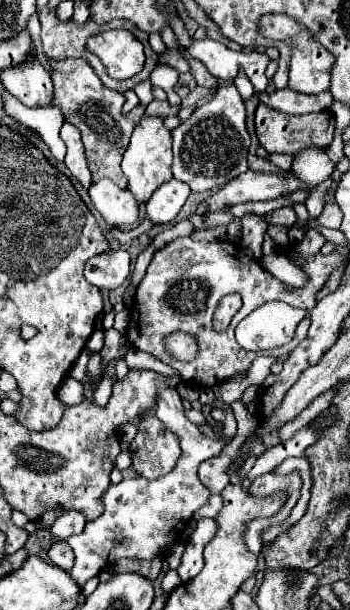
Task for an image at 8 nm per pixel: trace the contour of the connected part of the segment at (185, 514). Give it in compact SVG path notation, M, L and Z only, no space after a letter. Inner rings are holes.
M171 386L159 388L155 414L165 426L169 426L169 430L173 430L181 438L179 462L169 474L165 474L165 478L153 482L145 482L145 478L129 478L121 480L119 484L111 484L105 490L105 494L101 496L105 504L103 514L87 522L81 534L69 536L65 540L75 552L75 566L71 570L71 576L75 578L75 582L79 582L79 586L83 586L89 578L93 578L105 566L117 562L119 558L155 558L155 554L159 554L163 546L171 544L179 536L183 526L191 520L193 512L201 508L209 498L209 490L197 478L197 466L203 460L220 454L230 438L211 440L201 434L199 428L185 418L181 398Z

